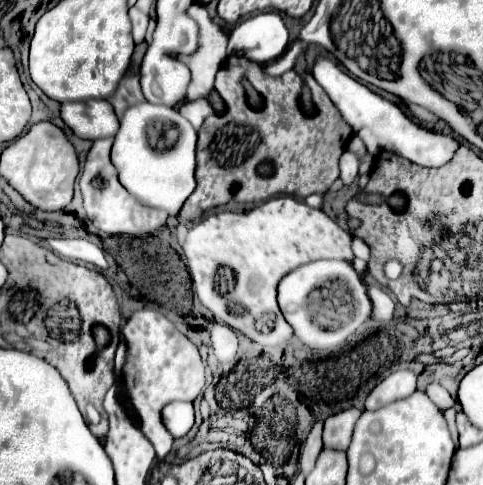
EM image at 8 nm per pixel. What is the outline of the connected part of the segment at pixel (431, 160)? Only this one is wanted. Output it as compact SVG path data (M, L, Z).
M319 56L315 60L315 66L311 70L313 78L321 88L325 88L331 102L339 108L341 116L347 120L347 124L353 128L353 132L363 140L369 154L377 154L379 150L395 152L419 166L445 166L457 152L459 144L455 144L453 136L429 132L415 122L411 122L393 102L377 96L367 86L357 82L353 76L343 72L335 60L329 60L325 56Z

